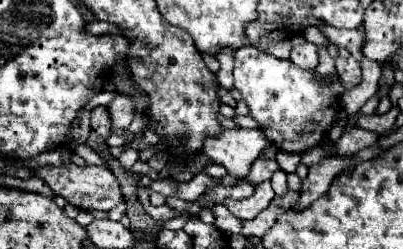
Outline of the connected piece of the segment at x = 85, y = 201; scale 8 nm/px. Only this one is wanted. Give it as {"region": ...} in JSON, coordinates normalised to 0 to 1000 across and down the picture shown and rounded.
{"region":[[[171,651],[171,659],[151,659],[151,667],[112,667],[92,691],[92,707],[107,715],[141,787],[156,787],[171,819],[186,819],[191,835],[206,835],[206,843],[275,843],[305,811],[300,739],[295,739],[290,707],[266,675],[246,675],[246,667],[201,675],[201,667],[186,667],[181,651]]]}

